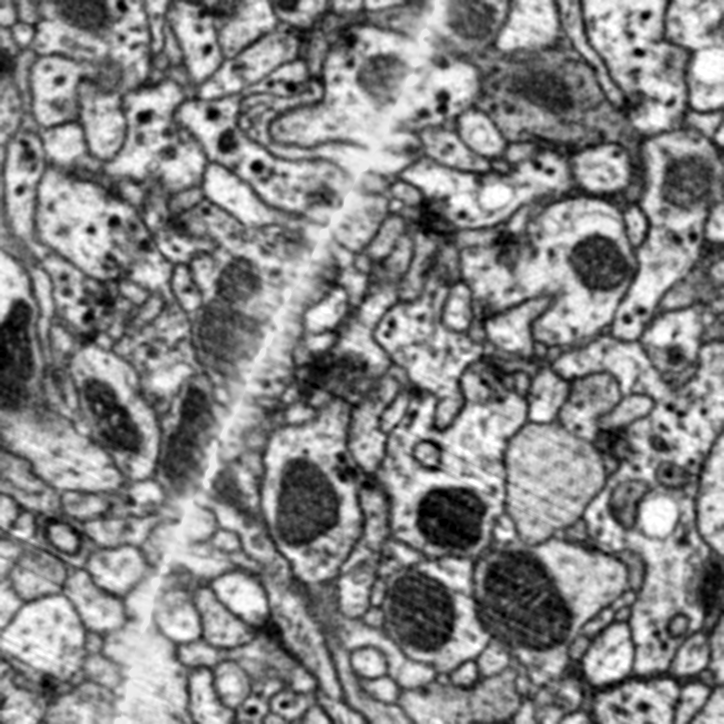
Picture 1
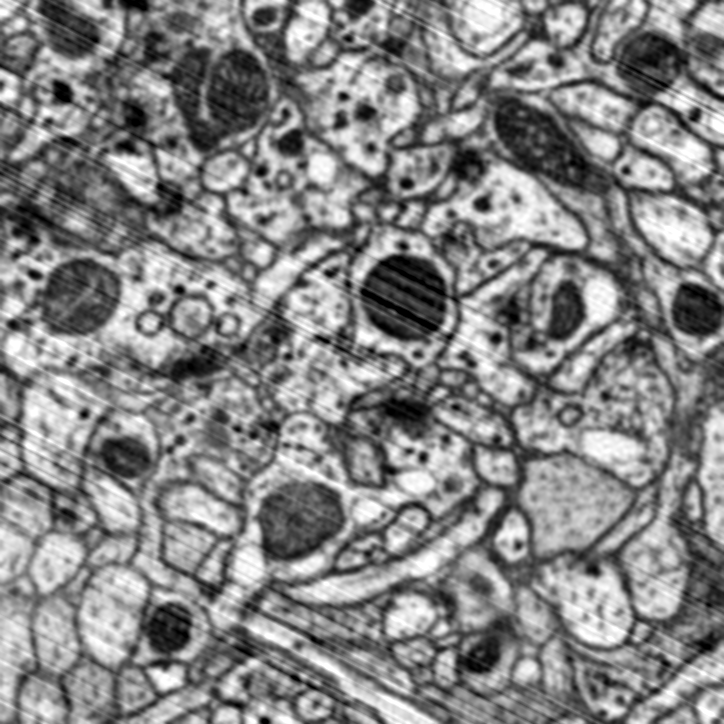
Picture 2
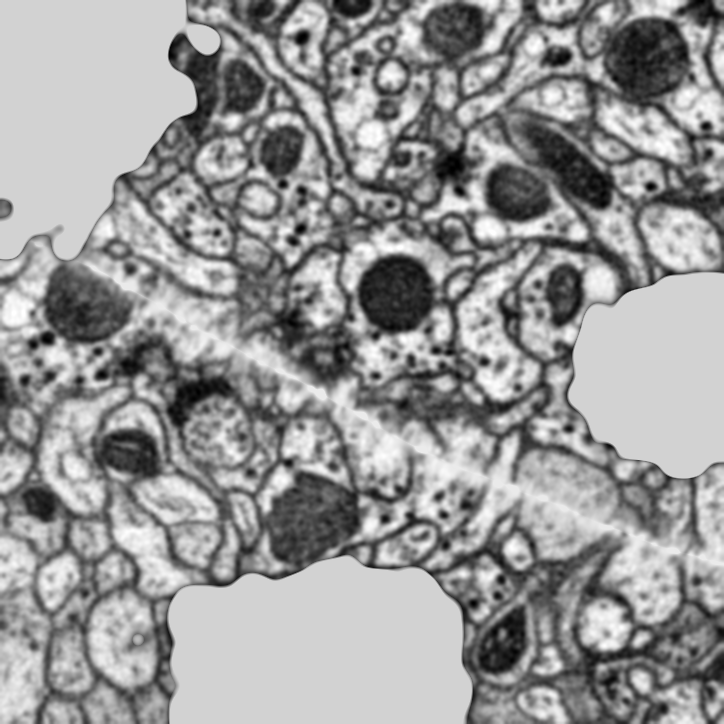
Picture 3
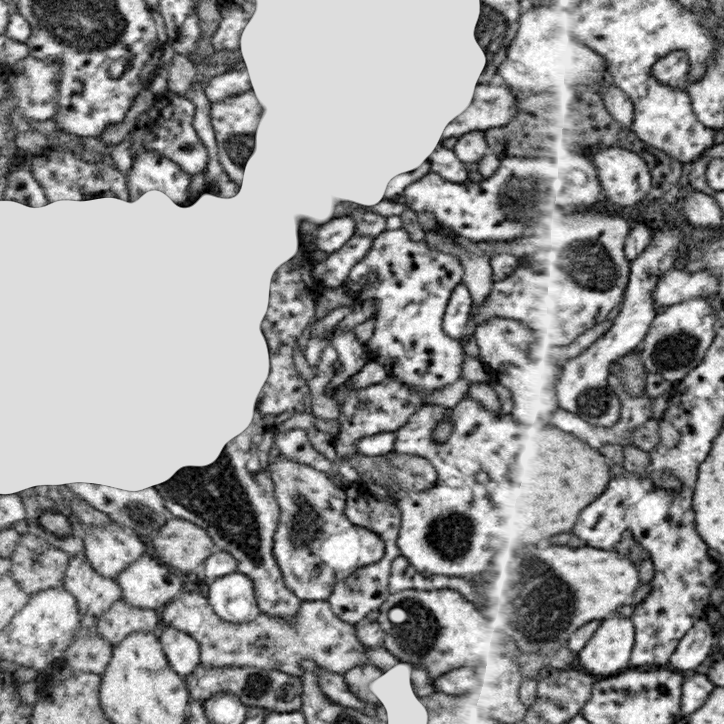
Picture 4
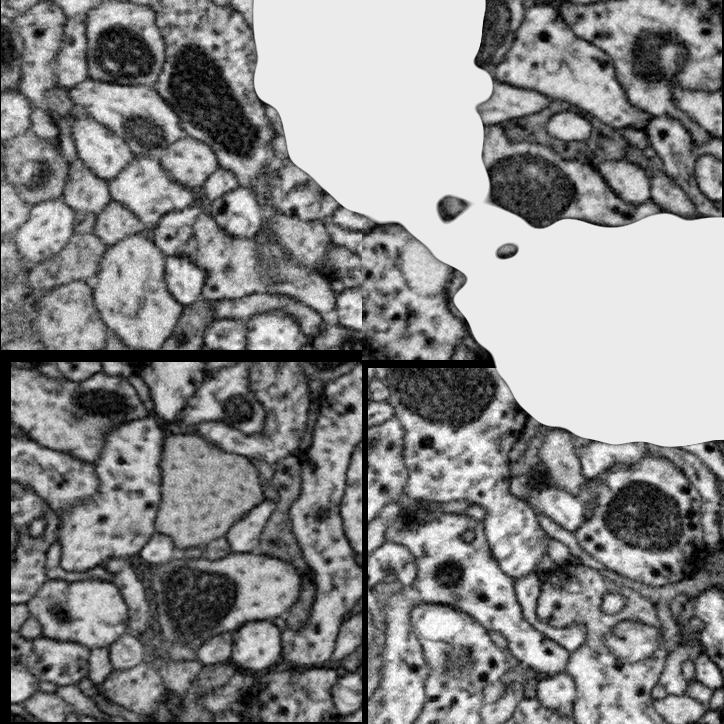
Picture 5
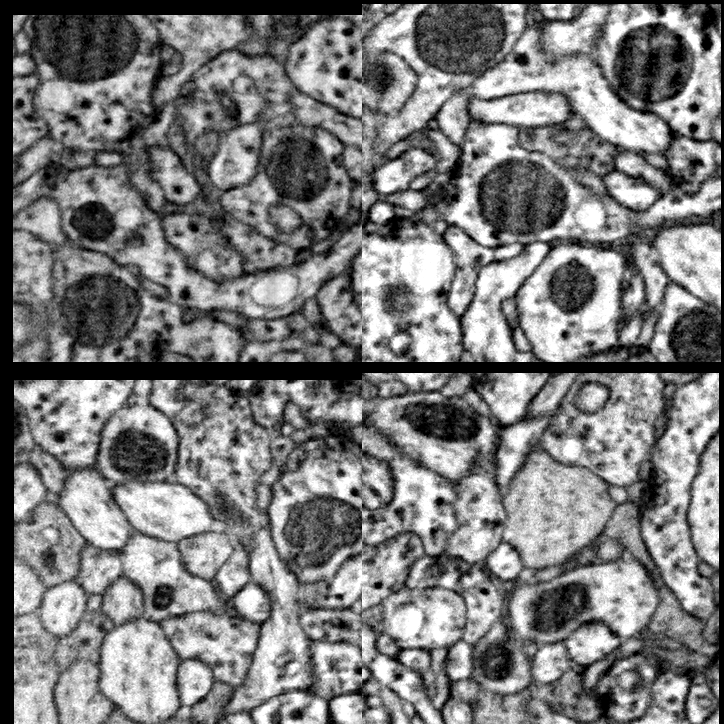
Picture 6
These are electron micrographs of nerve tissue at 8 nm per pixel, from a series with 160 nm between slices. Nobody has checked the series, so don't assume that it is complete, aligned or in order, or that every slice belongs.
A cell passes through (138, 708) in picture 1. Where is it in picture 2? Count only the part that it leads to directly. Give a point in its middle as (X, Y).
(111, 612)

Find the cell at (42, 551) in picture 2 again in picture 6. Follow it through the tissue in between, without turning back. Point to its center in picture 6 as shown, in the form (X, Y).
(64, 607)

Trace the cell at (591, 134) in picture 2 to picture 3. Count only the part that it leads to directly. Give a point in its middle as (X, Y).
(604, 145)

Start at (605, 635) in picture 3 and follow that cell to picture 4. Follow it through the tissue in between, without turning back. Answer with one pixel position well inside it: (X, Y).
(610, 651)

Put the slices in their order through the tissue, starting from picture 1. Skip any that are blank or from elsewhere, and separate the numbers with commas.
1, 4, 5, 6, 3, 2

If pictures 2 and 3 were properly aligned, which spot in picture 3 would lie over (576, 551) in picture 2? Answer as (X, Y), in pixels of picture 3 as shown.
(582, 553)

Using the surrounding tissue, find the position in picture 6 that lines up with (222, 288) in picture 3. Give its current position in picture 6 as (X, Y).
(241, 306)

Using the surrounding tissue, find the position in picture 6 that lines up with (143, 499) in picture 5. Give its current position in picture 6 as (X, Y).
(488, 511)

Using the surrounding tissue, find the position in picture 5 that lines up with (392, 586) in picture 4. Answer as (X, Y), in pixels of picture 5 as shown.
(42, 576)

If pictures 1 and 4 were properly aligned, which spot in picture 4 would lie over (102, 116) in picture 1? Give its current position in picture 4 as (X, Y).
(104, 116)

